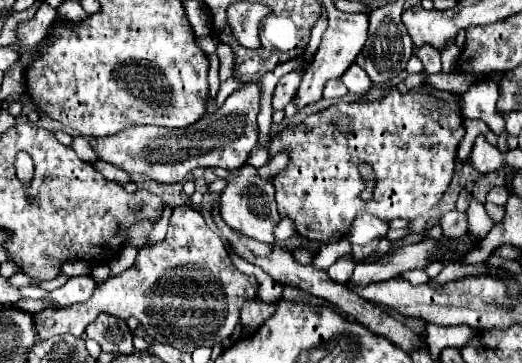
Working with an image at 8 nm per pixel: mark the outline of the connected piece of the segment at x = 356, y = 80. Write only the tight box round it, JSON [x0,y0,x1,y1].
[342,64,372,94]

